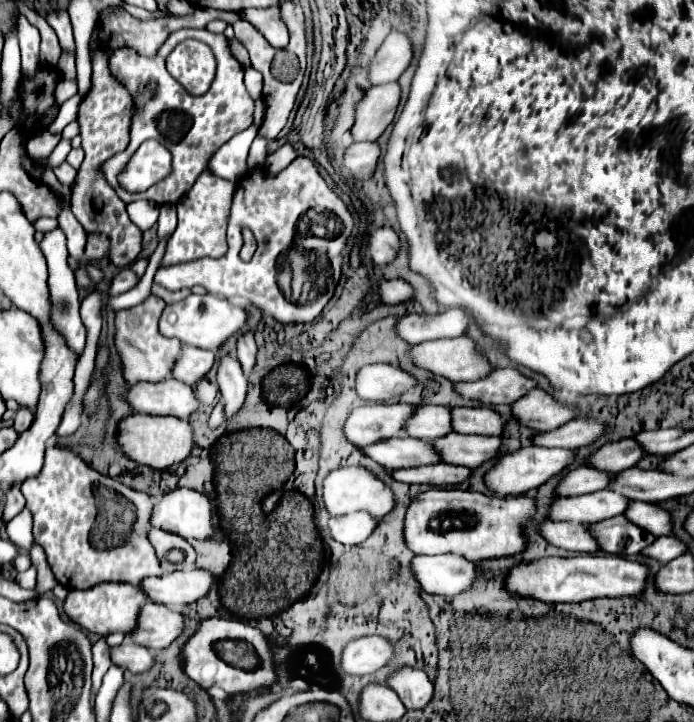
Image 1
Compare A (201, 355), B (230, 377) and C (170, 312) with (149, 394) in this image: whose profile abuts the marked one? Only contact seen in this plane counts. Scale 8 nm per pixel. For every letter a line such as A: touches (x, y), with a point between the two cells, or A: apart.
A: touches (183, 380)
B: apart
C: apart

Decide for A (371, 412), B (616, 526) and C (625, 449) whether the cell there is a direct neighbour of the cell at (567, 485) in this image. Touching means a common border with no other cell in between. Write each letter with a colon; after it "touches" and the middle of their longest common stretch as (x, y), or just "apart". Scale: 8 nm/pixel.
A: apart
B: apart
C: touches (601, 468)

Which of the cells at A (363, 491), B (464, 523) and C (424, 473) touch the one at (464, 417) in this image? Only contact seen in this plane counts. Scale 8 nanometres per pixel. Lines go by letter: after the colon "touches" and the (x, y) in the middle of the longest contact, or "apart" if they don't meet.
A: apart
B: apart
C: apart

